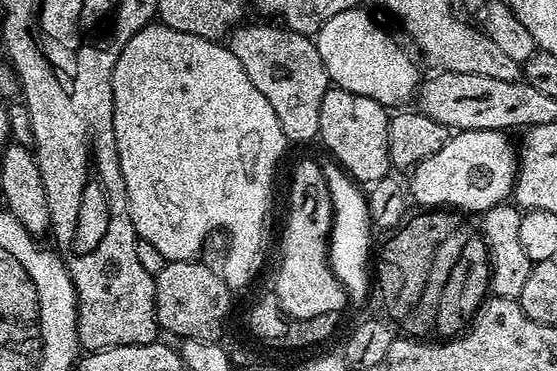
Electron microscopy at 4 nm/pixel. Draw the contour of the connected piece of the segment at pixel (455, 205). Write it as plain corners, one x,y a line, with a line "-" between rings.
459,131
450,134
447,145
439,149
431,157
427,157
422,163
412,168
408,176
409,194
414,204
422,203
425,209
456,209
461,213
484,213
495,205
506,202
513,194
513,187
517,183
517,165
519,151
509,140
510,136
504,131

